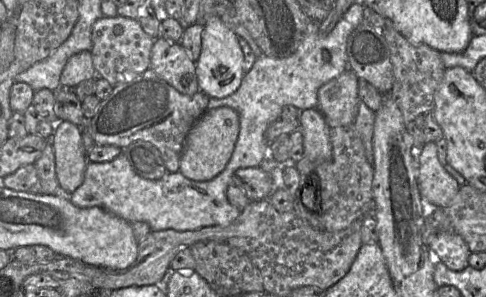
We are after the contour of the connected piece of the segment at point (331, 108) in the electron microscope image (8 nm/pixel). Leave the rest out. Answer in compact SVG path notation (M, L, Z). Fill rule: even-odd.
M347 64L337 77L322 85L317 93L317 107L330 127L353 125L358 114L359 77Z

